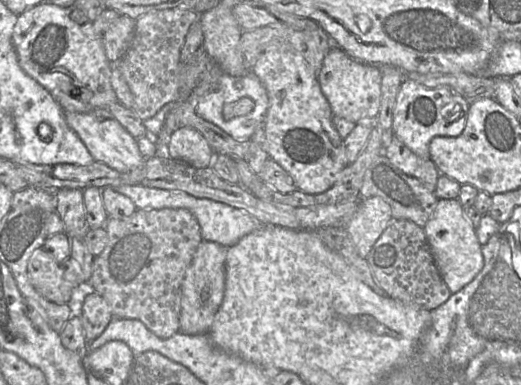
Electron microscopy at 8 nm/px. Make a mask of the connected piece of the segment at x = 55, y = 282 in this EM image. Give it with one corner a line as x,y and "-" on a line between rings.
38,249
28,261
28,276
36,291
56,304
71,302
74,287
65,280
60,263
48,252

